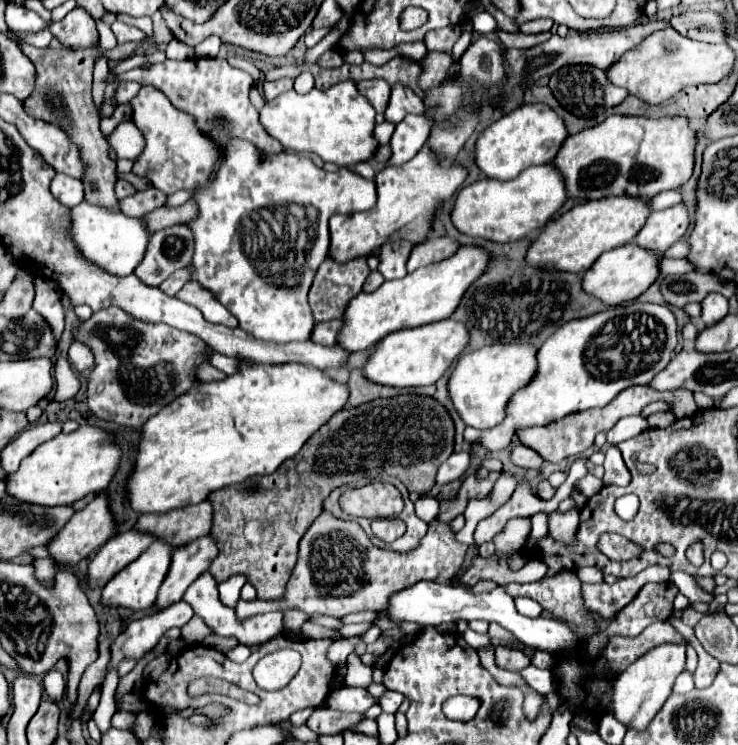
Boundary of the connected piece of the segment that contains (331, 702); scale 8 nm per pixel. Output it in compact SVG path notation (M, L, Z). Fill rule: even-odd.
M338 687L328 697L328 709L344 713L366 713L374 703L378 703L366 689L358 687Z

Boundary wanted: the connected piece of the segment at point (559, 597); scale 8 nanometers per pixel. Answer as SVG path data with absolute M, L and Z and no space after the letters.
M562 571L554 577L546 577L536 583L508 583L504 585L504 591L508 595L524 595L536 599L554 617L576 625L580 633L592 633L594 621L584 609L580 587L582 583L574 571Z

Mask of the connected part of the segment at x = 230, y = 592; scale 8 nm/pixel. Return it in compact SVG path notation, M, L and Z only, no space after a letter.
M234 575L230 577L228 581L224 581L222 585L218 585L218 591L220 591L220 601L228 607L236 607L238 599L240 599L240 589L242 585L246 583L246 577L244 575Z

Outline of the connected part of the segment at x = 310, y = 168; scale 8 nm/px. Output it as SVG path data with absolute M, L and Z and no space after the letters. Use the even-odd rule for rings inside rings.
M144 85L130 107L132 121L146 141L132 171L150 179L150 183L166 195L180 189L194 191L192 199L198 205L198 217L186 223L194 237L196 273L172 273L160 289L168 295L176 295L186 281L196 279L202 287L220 297L222 305L238 319L238 327L256 339L274 343L310 339L314 319L306 295L318 265L326 259L328 219L334 213L370 211L376 203L374 183L348 167L330 173L316 167L308 157L286 151L264 157L256 145L240 141L238 137L228 139L228 145L220 145L200 133L196 121L176 109L172 101L152 85ZM286 203L318 209L314 233L306 247L298 247L298 241L286 241L288 245L282 245L276 237L270 239L262 231L258 231L258 235L254 231L252 235L252 211Z

